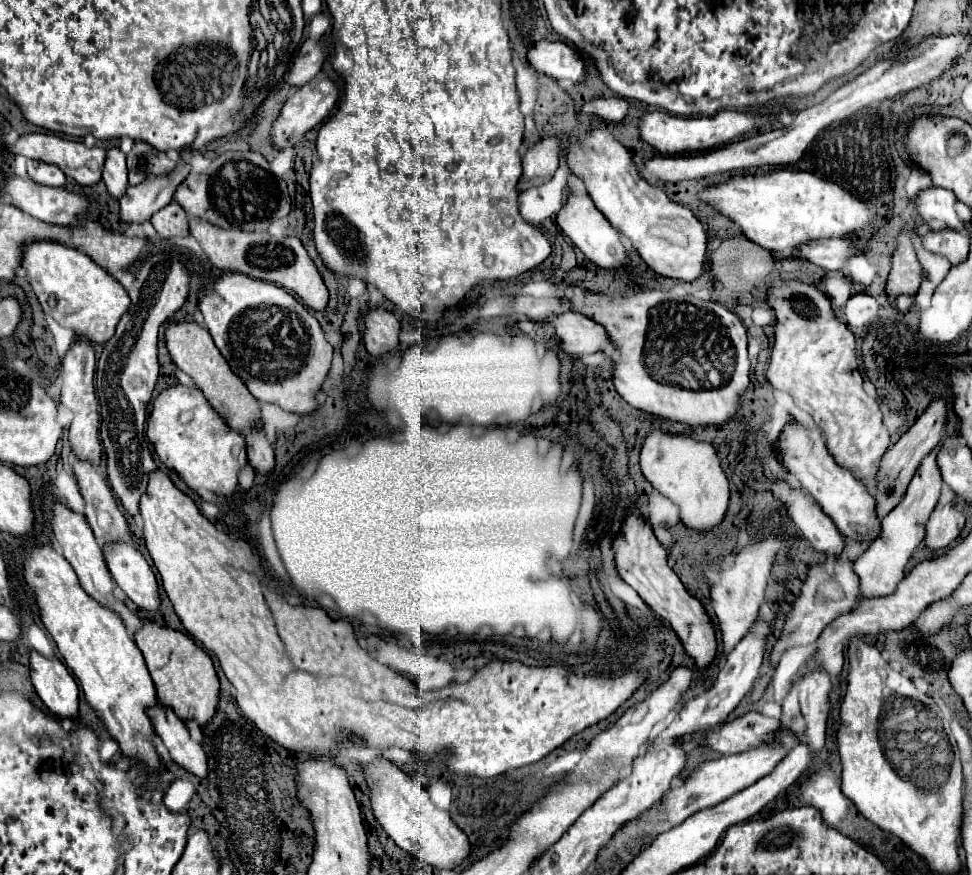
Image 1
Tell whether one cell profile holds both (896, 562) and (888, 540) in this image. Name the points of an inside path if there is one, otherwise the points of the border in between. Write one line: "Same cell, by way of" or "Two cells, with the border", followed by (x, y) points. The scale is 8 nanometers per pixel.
Same cell, by way of (890, 552)

